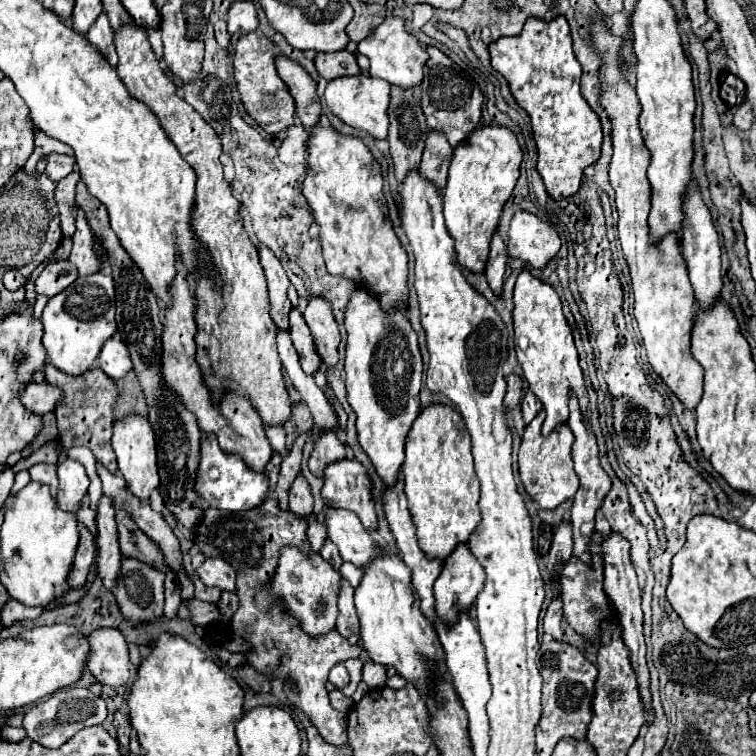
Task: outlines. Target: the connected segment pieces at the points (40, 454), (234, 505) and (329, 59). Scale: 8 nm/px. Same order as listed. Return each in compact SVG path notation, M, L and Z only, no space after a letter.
M51 441L47 445L43 445L41 449L37 449L29 459L21 459L13 471L21 471L21 469L27 469L35 463L57 463L57 457L59 457L59 441Z
M207 435L207 439L201 443L201 463L197 471L195 491L199 493L203 503L209 505L211 509L247 511L247 509L257 509L267 499L269 477L267 473L255 473L255 469L247 469L241 457L223 453L219 449L217 437Z
M337 51L337 53L317 53L315 57L317 71L327 79L333 81L337 77L351 77L359 75L361 69L357 65L357 57L349 51Z

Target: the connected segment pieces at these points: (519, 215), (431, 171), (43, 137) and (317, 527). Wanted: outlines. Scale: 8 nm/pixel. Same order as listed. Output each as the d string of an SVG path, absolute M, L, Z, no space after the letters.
M517 211L509 225L509 257L543 269L559 251L561 239L553 227L527 211Z
M429 133L425 151L423 151L423 161L421 161L421 173L423 177L427 177L427 181L431 181L441 191L445 189L445 183L447 183L451 153L453 149L443 137L443 133Z
M35 127L35 149L26 164L24 169L32 173L36 169L37 163L41 158L51 152L63 153L74 157L74 151L69 145L47 136L43 131Z
M315 515L307 517L307 521L311 523L311 525L309 525L309 529L307 529L307 537L309 537L311 549L321 551L321 545L327 541L327 531L325 531L325 525L323 525L323 523L317 523Z

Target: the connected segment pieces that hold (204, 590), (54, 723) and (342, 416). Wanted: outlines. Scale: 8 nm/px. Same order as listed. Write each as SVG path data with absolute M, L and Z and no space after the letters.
M193 579L193 585L195 585L195 597L197 597L197 599L209 601L209 603L217 603L217 601L219 601L221 589L207 587L207 585L203 585L199 579Z
M69 687L69 689L57 691L47 701L31 707L23 719L23 729L27 731L27 737L37 741L39 745L47 749L57 749L63 743L67 743L77 731L103 723L105 717L107 717L107 707L101 697L93 695L89 689Z
M327 383L327 391L333 397L333 405L334 405L333 408L338 418L337 425L339 428L345 428L348 420L348 415L343 409L343 407L341 406L341 403L336 398L333 390L331 389L328 383Z

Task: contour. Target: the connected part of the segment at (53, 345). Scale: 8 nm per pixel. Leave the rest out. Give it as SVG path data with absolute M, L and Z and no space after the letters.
M103 273L79 277L73 285L49 299L43 311L43 345L49 361L67 375L81 375L89 371L99 357L103 343L115 333L115 287L113 279Z

